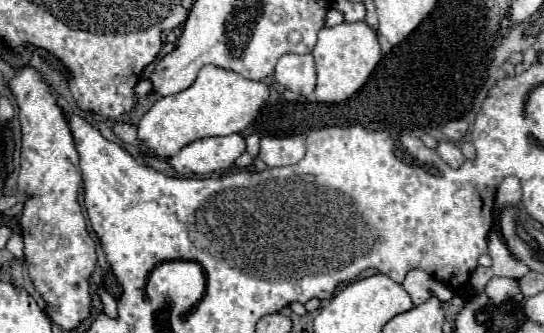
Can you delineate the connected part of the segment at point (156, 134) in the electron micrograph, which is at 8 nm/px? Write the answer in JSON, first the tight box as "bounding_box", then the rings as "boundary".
{"bounding_box":[138,66,270,158],"boundary":[[[204,66],[190,88],[180,94],[164,96],[152,104],[138,124],[138,140],[142,140],[146,154],[170,158],[194,140],[242,132],[256,118],[268,94],[270,90],[264,82],[252,82],[236,72]]]}

